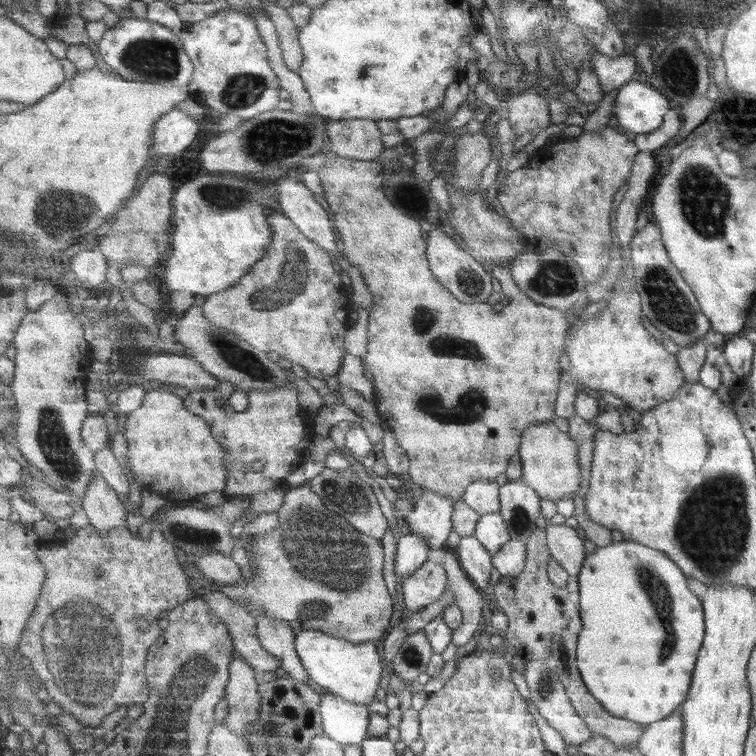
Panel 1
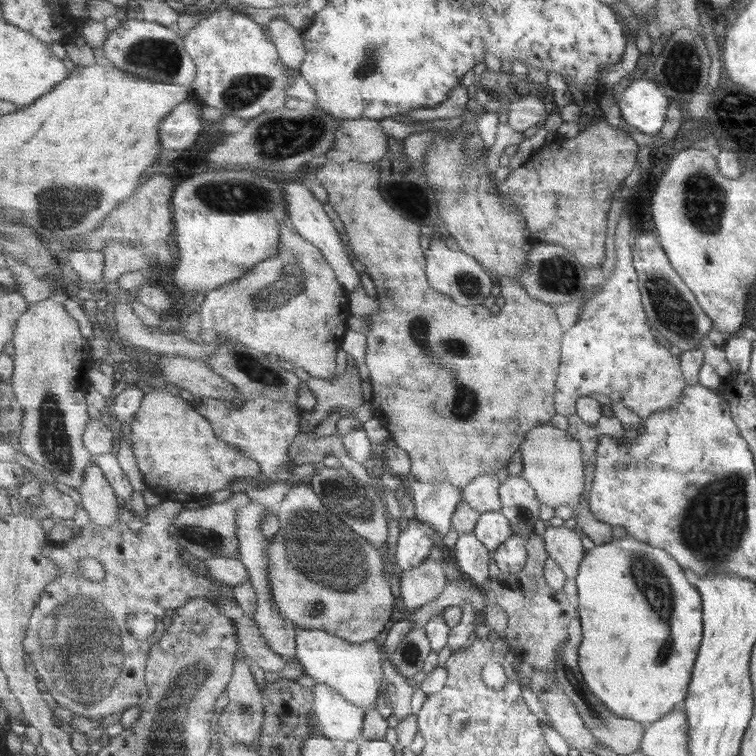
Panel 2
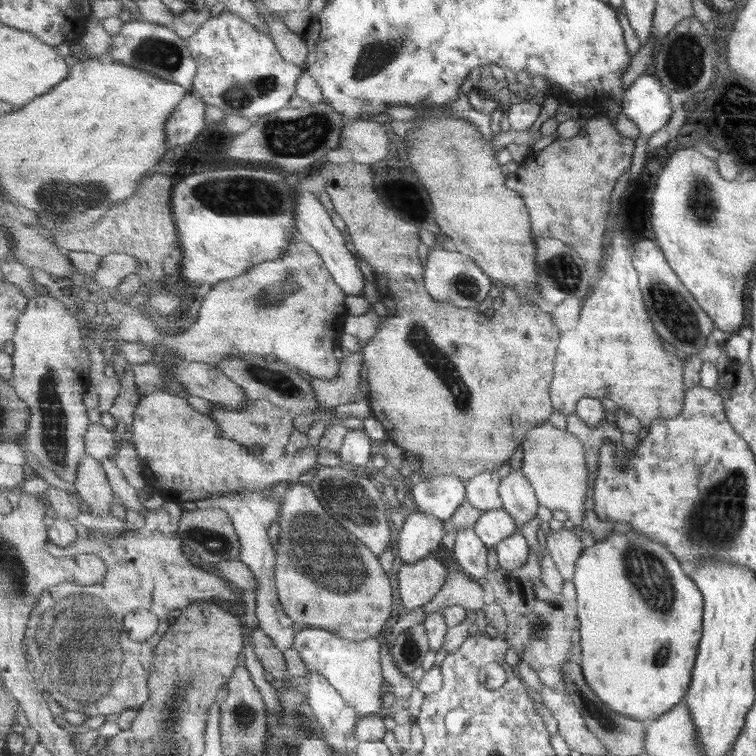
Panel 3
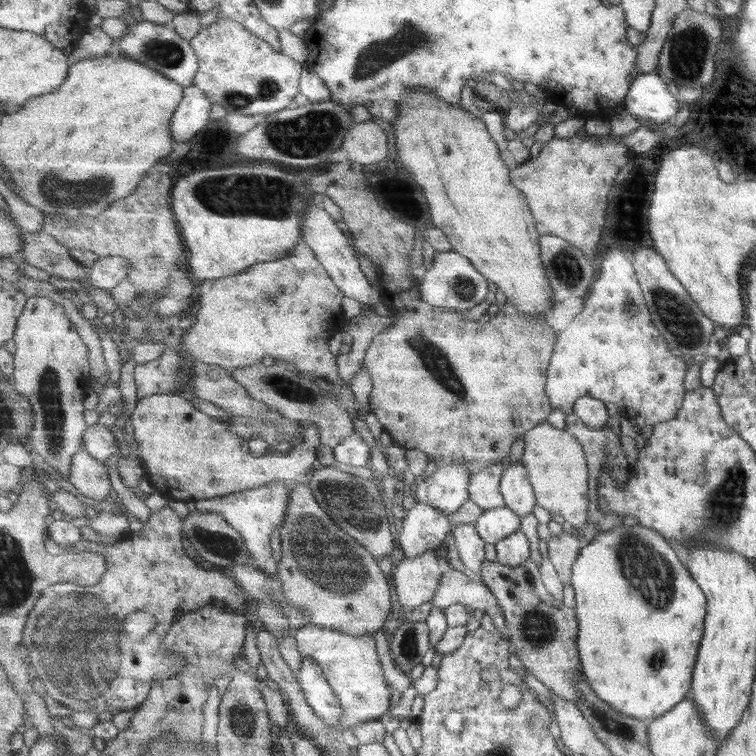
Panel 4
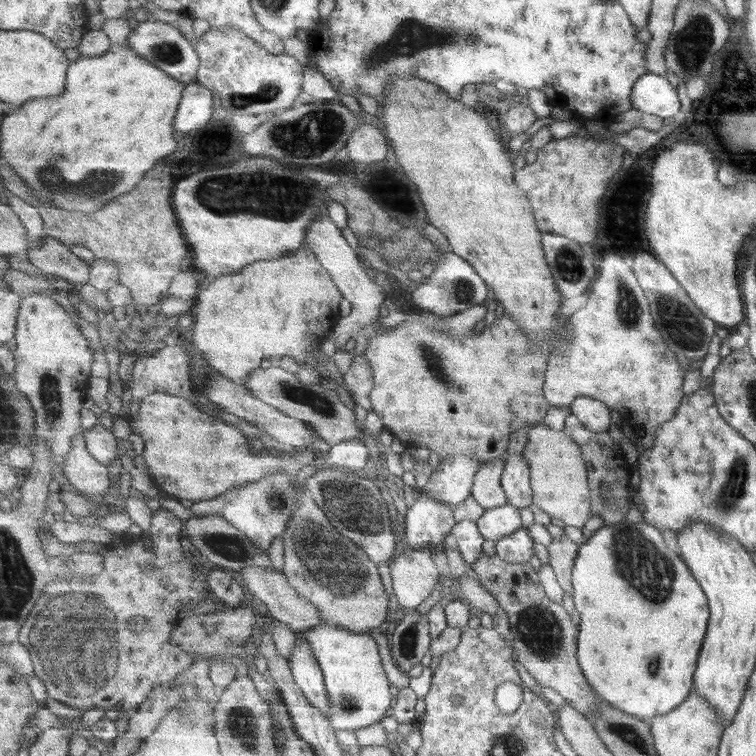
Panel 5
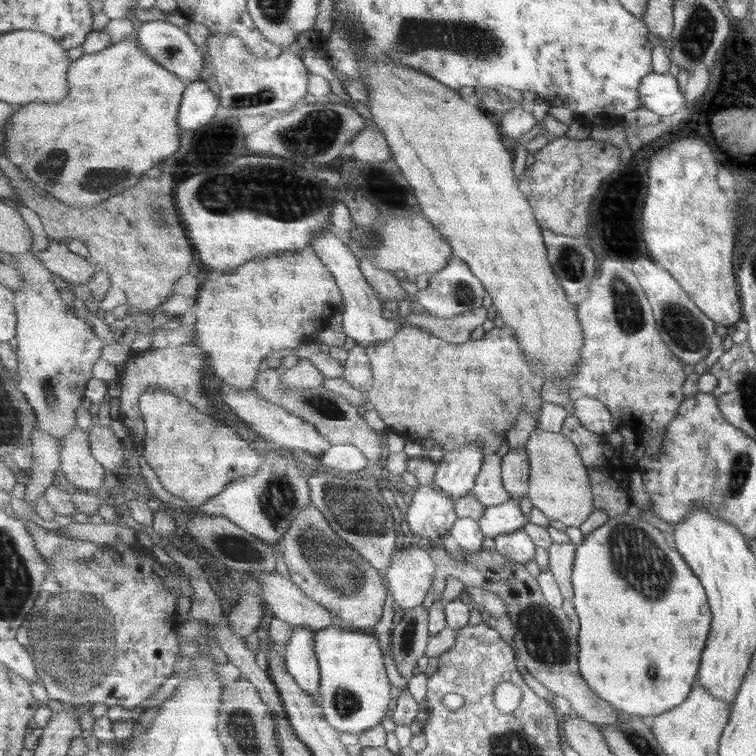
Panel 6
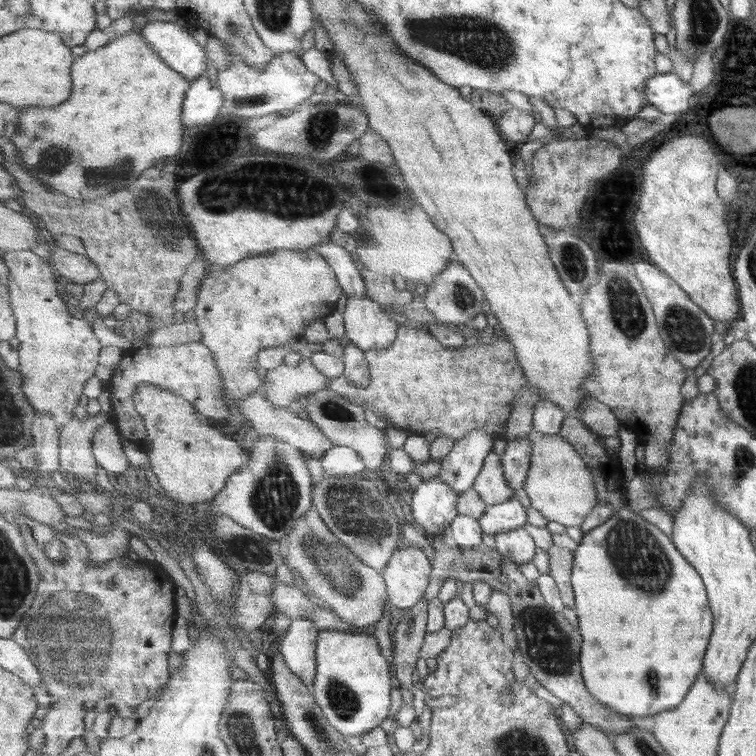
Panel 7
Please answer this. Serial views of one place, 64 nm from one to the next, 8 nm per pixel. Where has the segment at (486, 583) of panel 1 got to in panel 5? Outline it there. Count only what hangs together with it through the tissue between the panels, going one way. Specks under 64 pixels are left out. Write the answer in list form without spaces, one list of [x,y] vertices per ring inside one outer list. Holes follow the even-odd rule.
[[[471,520],[458,522],[451,534],[456,539],[460,554],[468,567],[480,559],[486,538],[481,534],[477,522]]]

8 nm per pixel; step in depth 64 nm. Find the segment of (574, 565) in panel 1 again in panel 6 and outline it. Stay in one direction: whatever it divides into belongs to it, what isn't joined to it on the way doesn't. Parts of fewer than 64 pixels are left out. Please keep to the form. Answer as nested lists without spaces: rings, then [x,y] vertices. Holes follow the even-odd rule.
[[[553,543],[547,551],[549,552],[549,570],[555,576],[564,598],[572,602],[575,596],[572,577],[577,546],[573,543]]]

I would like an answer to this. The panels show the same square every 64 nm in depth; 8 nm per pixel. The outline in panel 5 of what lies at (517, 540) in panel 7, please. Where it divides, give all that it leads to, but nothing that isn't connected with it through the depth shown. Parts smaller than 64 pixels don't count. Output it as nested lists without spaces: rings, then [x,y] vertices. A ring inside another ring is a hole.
[[[521,528],[495,543],[496,554],[503,561],[512,563],[531,562],[534,556],[533,546],[535,546],[535,543],[529,532]]]

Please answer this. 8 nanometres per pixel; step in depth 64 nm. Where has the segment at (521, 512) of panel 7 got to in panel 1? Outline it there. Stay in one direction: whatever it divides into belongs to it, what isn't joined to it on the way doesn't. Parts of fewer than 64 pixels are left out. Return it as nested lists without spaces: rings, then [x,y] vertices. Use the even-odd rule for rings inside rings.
[[[499,513],[484,515],[478,522],[474,534],[481,544],[495,556],[512,538],[503,517]]]

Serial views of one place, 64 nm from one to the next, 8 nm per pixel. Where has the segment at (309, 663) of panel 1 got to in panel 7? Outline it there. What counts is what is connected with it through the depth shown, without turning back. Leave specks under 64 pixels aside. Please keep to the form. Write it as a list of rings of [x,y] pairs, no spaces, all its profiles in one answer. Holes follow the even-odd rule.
[[[340,630],[320,631],[316,648],[317,674],[313,692],[327,721],[345,736],[359,736],[385,726],[391,712],[390,664],[373,635]]]

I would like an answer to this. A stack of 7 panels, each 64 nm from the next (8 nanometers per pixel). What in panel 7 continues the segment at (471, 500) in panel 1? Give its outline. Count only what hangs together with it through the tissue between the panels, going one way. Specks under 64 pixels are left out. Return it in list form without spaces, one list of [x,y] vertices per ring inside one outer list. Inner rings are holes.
[[[493,451],[487,456],[485,466],[474,487],[488,506],[503,504],[515,497],[515,491],[505,479],[502,456]]]

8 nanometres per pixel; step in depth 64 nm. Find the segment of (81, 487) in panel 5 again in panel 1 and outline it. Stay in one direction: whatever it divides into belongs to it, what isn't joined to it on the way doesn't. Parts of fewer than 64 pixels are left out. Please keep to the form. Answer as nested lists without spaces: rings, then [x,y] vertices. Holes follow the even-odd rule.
[[[99,470],[95,471],[95,479],[89,486],[87,495],[79,503],[86,512],[89,522],[97,528],[101,536],[112,534],[118,526],[127,527],[127,513],[124,502],[111,485],[101,476]]]

